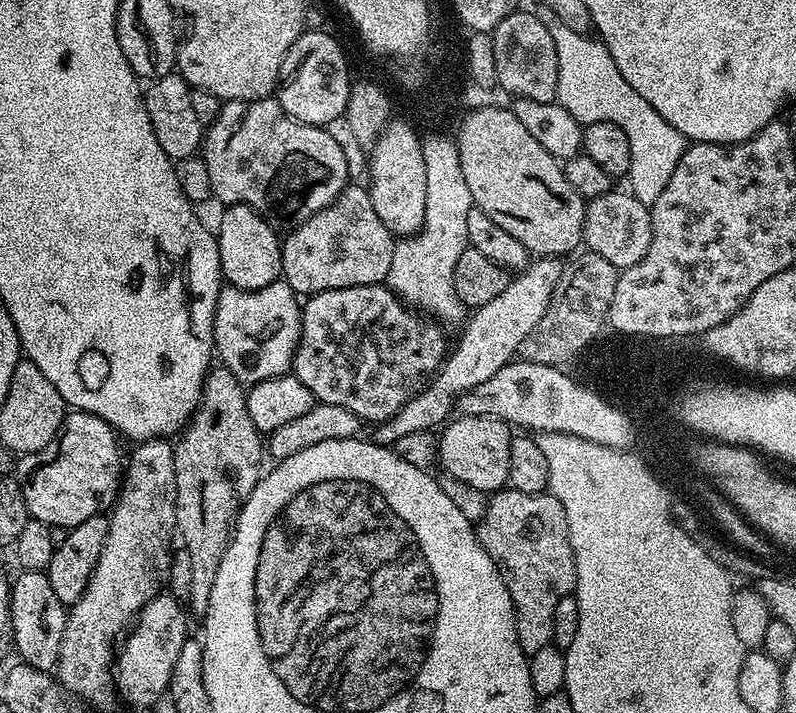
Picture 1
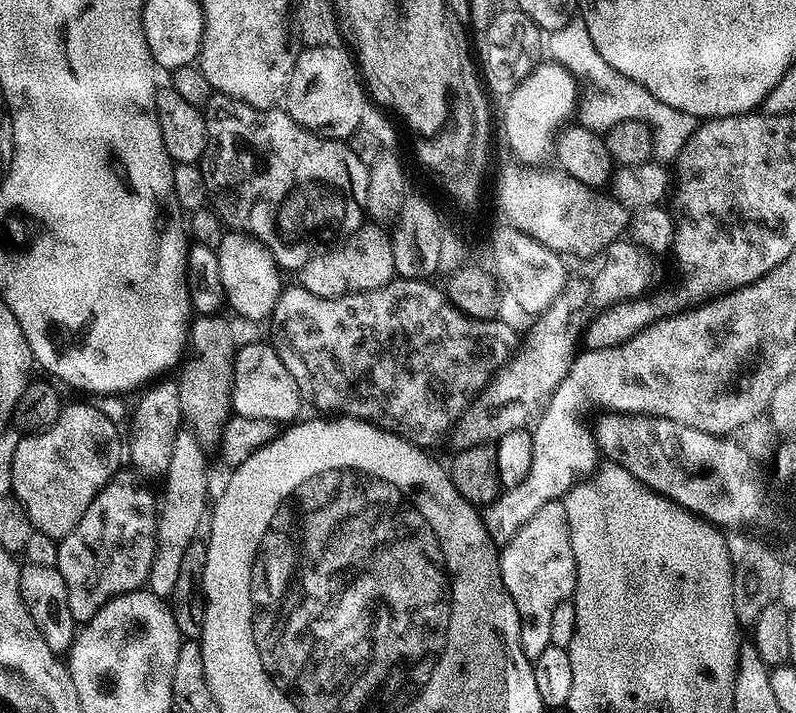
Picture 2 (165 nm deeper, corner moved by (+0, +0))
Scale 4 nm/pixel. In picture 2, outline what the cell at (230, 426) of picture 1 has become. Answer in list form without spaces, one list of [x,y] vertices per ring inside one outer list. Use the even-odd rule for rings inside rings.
[[[220,314],[197,315],[191,321],[188,329],[190,355],[179,369],[180,414],[187,431],[192,432],[204,446],[219,445],[224,428],[233,415],[232,362],[236,359],[238,340],[232,337],[232,328],[222,317]]]

